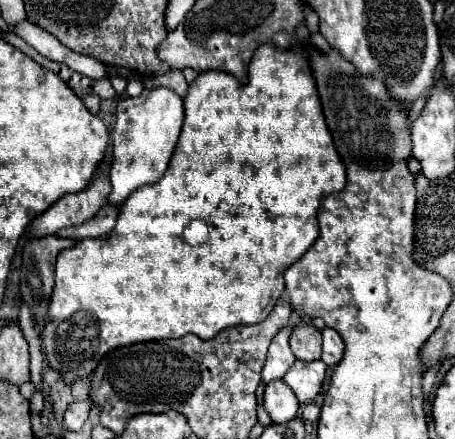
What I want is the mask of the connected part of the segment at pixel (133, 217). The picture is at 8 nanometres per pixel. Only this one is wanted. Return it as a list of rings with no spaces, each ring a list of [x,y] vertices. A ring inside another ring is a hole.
[[[274,43],[260,45],[256,49],[256,55],[252,57],[250,63],[250,81],[248,85],[242,85],[234,79],[230,73],[222,71],[204,71],[198,73],[198,77],[190,83],[188,93],[184,97],[184,127],[178,139],[178,145],[174,149],[174,155],[170,159],[168,171],[160,179],[160,183],[154,183],[152,187],[142,187],[142,191],[134,191],[124,205],[120,207],[116,227],[108,233],[102,235],[100,239],[84,239],[78,241],[74,247],[64,249],[58,255],[56,261],[56,285],[52,291],[50,299],[50,323],[44,329],[42,335],[42,351],[46,353],[48,365],[62,373],[66,383],[74,383],[76,379],[86,379],[94,369],[96,363],[112,349],[128,345],[128,343],[140,343],[148,339],[172,339],[180,335],[194,333],[200,339],[214,339],[220,331],[236,325],[252,325],[264,321],[264,317],[272,311],[274,303],[284,291],[284,271],[296,263],[318,239],[318,211],[322,207],[322,201],[346,187],[346,167],[342,159],[338,157],[338,151],[334,147],[332,135],[328,131],[322,105],[318,99],[318,89],[316,89],[316,79],[312,69],[308,67],[308,55],[302,49],[296,51],[282,51]],[[192,219],[204,219],[206,225],[210,227],[210,237],[206,245],[200,247],[190,247],[182,239],[182,229],[188,225]]]

